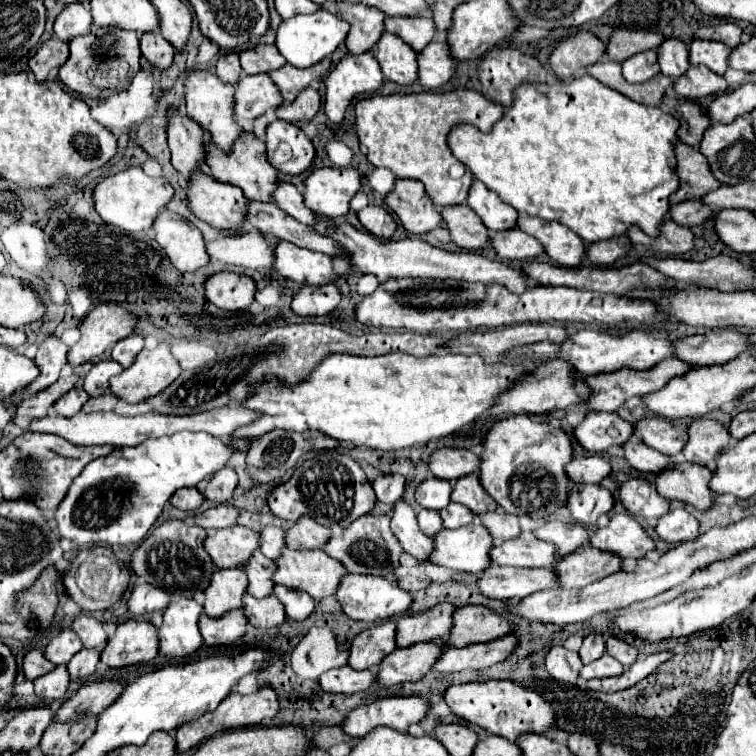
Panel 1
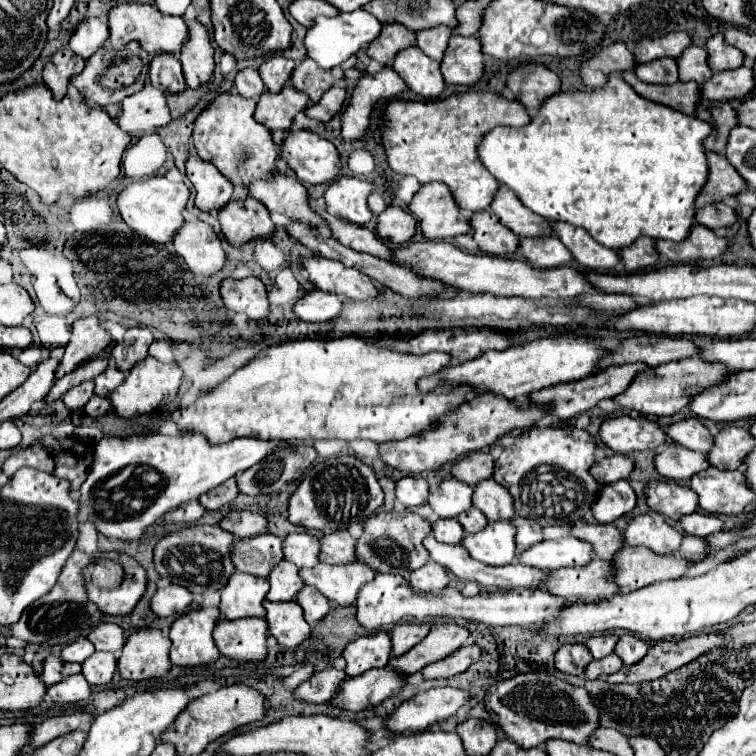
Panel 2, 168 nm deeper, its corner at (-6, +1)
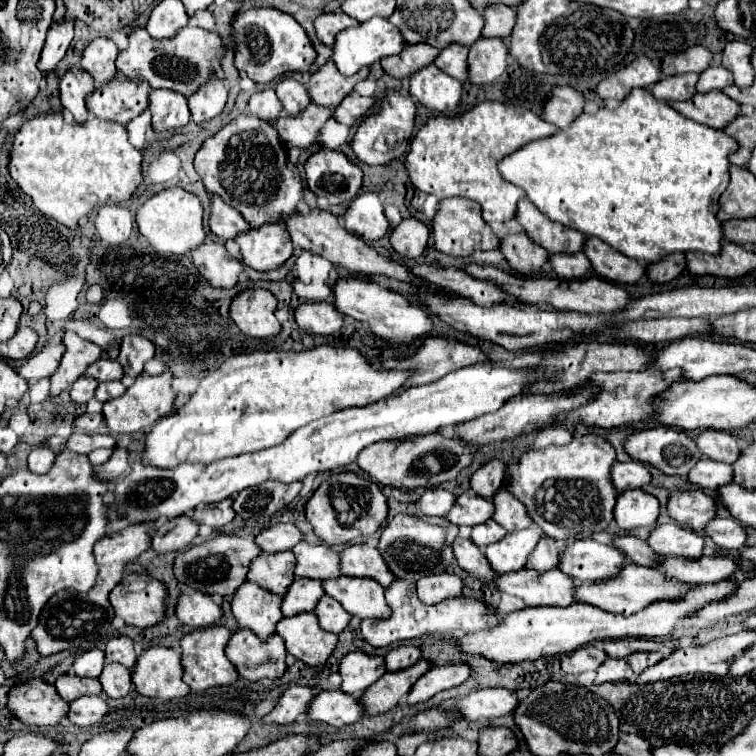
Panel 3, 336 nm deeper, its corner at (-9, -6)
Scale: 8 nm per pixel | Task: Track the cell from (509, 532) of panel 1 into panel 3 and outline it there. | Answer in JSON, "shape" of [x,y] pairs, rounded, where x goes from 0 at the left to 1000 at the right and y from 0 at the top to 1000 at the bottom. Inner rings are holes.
{"shape":[[[718,710],[716,718],[710,721],[710,729],[700,737],[697,750],[708,755],[726,755],[739,747],[739,729],[734,724],[734,716],[729,710]]]}

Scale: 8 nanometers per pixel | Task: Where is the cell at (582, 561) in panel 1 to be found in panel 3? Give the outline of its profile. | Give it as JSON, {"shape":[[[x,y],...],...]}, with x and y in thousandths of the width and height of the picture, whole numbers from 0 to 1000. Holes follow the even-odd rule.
{"shape":[[[951,734],[951,737],[925,737],[925,739],[909,739],[909,737],[880,737],[880,745],[869,750],[880,755],[880,761],[890,761],[890,766],[906,766],[909,771],[951,771],[956,766],[964,766],[972,761],[975,747],[967,737]]]}

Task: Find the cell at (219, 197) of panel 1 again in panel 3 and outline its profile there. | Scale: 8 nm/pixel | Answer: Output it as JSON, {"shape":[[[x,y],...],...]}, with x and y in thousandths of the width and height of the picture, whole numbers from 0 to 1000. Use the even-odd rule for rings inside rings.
{"shape":[[[377,298],[332,303],[324,311],[313,311],[311,321],[319,327],[321,348],[340,358],[369,356],[388,335],[385,311]]]}

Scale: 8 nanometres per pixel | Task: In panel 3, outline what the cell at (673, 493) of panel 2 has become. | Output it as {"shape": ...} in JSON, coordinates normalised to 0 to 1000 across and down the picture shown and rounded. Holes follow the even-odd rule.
{"shape":[[[898,647],[885,657],[885,681],[919,702],[930,702],[948,681],[948,665],[927,647]]]}

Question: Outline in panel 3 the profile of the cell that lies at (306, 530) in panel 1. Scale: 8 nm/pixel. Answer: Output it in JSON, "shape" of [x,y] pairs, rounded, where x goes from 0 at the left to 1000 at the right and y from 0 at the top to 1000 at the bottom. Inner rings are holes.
{"shape":[[[470,718],[451,731],[451,758],[462,763],[488,763],[515,776],[522,769],[522,761],[515,755],[504,731],[483,718]]]}

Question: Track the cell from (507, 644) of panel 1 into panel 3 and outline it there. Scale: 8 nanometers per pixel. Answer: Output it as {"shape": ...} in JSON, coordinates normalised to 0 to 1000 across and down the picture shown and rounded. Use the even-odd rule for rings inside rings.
{"shape":[[[594,877],[594,880],[575,880],[565,890],[560,890],[552,903],[544,909],[538,919],[538,933],[549,933],[557,927],[570,925],[575,917],[610,906],[620,896],[618,877]]]}

